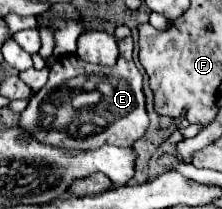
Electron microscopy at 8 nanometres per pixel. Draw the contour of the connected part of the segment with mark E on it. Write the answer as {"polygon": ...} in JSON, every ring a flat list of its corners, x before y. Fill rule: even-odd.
{"polygon":[[125,37,119,41,119,59,113,67,91,65,77,55,59,57,57,63,51,67,47,85,31,97,27,109,19,115,17,125,27,131,31,139,53,145,57,149,93,151,103,145,133,147,133,143,141,139,149,127,143,77,133,63,133,39],[75,77,87,77,87,81,91,81,93,77,93,85,87,89,99,93,99,101,95,105,81,105,77,107,77,111,71,107,69,91,63,85]]}

